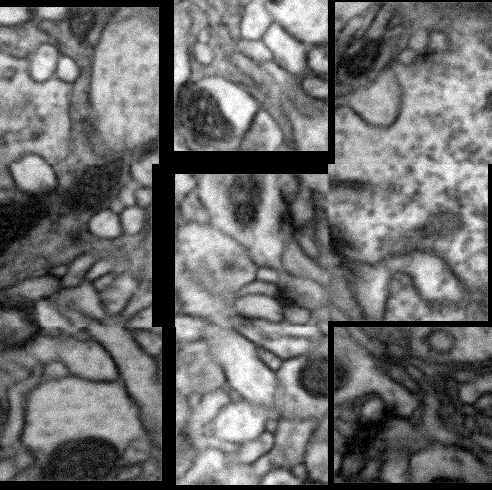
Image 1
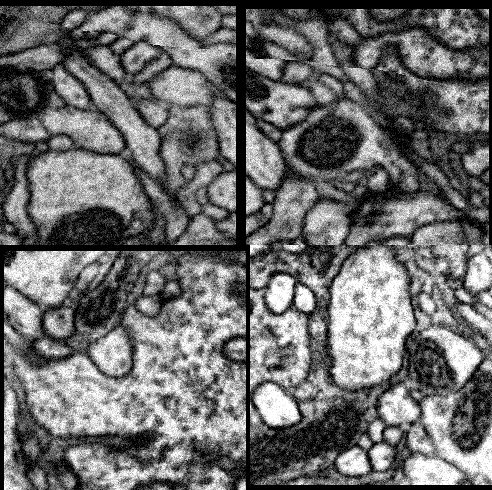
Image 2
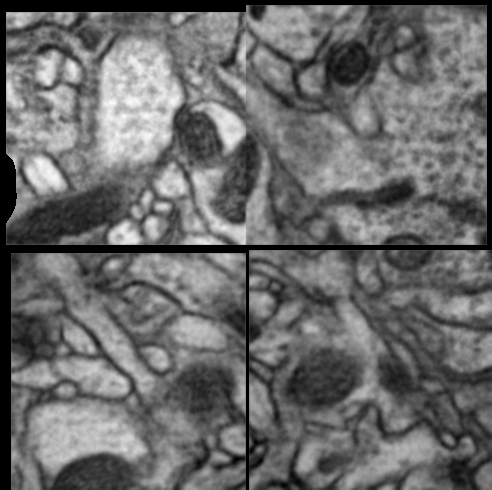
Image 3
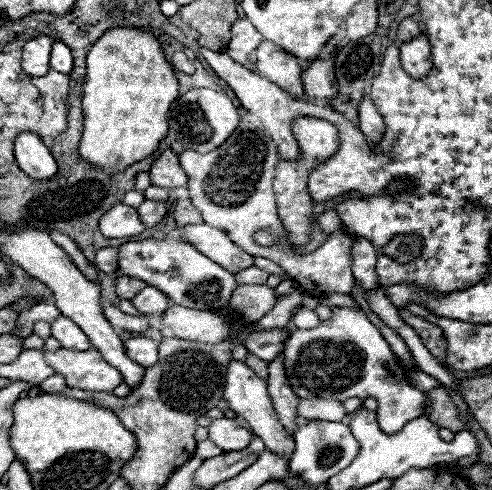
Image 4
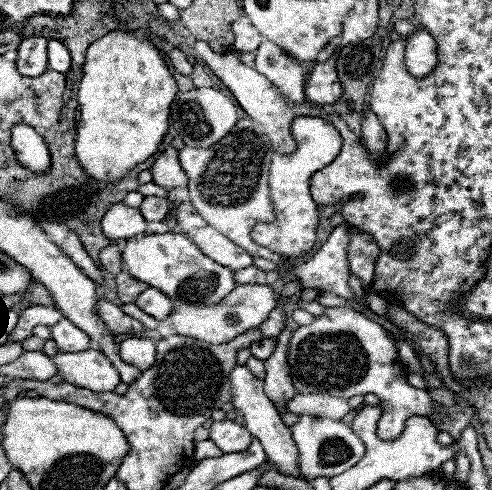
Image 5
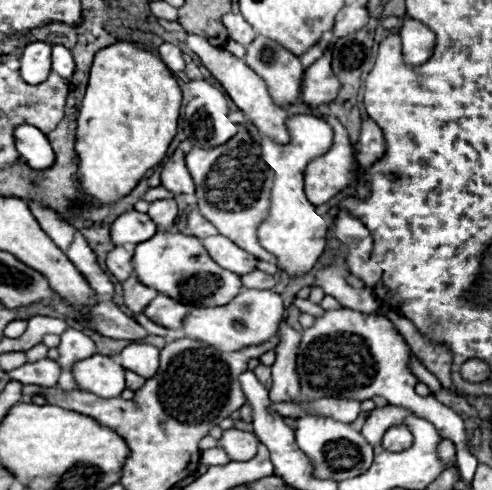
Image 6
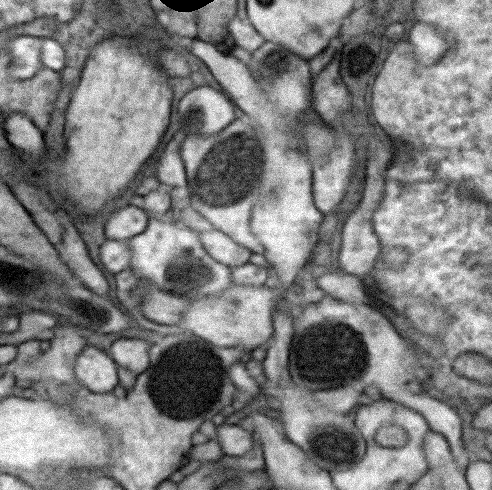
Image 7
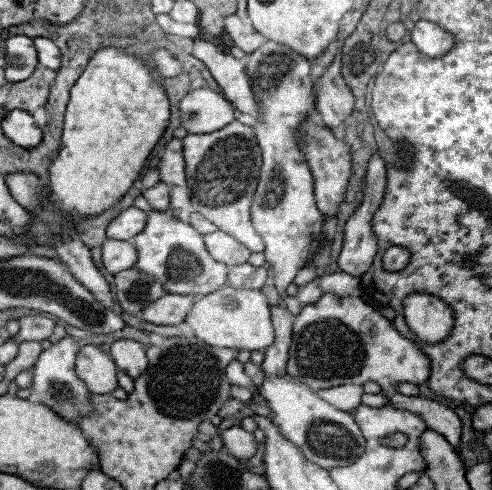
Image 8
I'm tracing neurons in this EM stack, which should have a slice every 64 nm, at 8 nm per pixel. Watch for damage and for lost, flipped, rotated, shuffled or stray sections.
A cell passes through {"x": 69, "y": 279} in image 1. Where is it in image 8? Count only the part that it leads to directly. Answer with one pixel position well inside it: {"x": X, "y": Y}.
{"x": 118, "y": 256}

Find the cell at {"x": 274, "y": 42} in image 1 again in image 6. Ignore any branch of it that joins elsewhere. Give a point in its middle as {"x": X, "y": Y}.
{"x": 283, "y": 72}

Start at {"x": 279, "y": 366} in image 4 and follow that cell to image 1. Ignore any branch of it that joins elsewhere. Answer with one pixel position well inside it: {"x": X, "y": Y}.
{"x": 293, "y": 439}

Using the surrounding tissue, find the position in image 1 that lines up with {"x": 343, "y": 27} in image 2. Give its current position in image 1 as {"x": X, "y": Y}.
{"x": 356, "y": 259}

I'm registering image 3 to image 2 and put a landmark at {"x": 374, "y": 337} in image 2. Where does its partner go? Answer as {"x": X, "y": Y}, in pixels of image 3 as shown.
{"x": 145, "y": 111}

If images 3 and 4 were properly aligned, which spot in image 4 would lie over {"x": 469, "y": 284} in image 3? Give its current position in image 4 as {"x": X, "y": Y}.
{"x": 467, "y": 279}

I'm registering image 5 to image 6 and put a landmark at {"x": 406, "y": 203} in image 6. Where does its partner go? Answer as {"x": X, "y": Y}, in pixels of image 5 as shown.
{"x": 413, "y": 209}

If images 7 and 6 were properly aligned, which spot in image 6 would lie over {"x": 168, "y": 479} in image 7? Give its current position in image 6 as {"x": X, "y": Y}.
{"x": 175, "y": 485}

